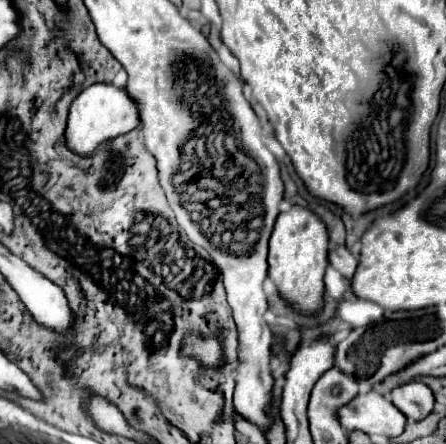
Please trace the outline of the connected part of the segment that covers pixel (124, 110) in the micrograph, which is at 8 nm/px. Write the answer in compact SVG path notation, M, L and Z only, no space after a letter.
M91 84L73 100L65 136L69 148L75 154L89 156L101 142L125 134L133 130L137 124L139 124L139 106L135 104L135 100L131 100L125 88L117 88L115 84Z

